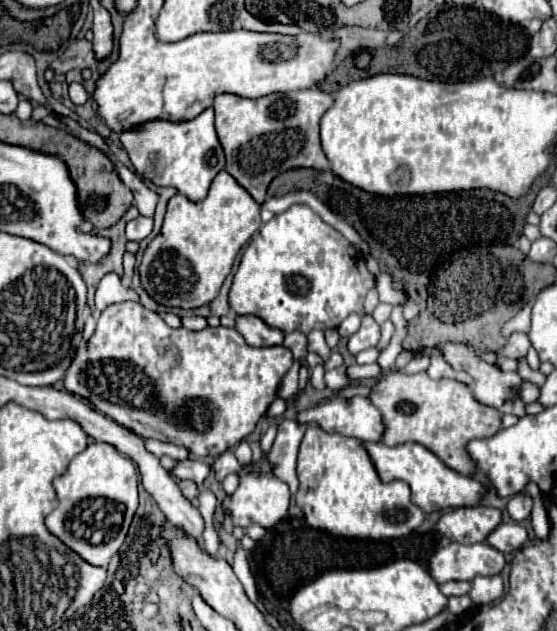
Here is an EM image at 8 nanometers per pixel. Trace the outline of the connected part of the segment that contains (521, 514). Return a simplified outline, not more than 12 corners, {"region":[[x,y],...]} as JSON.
{"region":[[527,492],[511,496],[507,512],[515,522],[529,518],[533,500]]}

